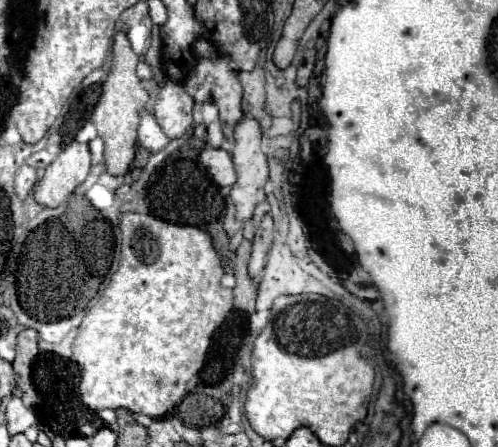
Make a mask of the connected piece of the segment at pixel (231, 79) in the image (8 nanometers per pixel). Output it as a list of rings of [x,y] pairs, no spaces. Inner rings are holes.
[[[218,55],[214,59],[198,59],[194,71],[188,75],[186,83],[186,93],[196,101],[196,103],[204,103],[204,101],[212,101],[218,105],[220,109],[220,121],[222,125],[226,127],[224,129],[224,135],[228,141],[232,141],[232,135],[234,135],[234,125],[242,119],[242,107],[240,107],[240,101],[242,101],[242,85],[238,81],[238,73],[230,69],[230,57],[228,55]]]

